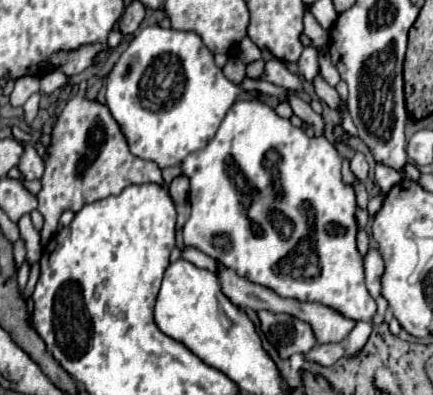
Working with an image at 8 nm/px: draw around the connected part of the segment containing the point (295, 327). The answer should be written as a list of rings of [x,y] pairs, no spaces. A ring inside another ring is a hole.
[[[259,311],[259,319],[265,337],[273,347],[277,347],[281,357],[291,357],[293,353],[309,353],[317,343],[311,325],[299,321],[297,317],[287,313]]]

